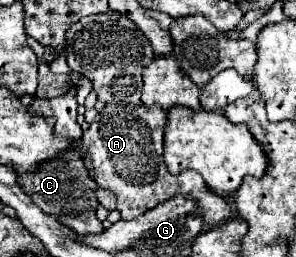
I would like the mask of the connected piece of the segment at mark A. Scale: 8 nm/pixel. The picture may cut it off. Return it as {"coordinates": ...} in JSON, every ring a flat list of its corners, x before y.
{"coordinates":[[107,105,83,133,83,147,91,157,93,179,103,189,109,189,117,197,117,211,121,219,139,217,155,205,175,197,189,195,203,213,205,225,219,225,233,215,227,199,209,193,203,177,193,171,185,171,173,177,163,161,163,135,165,135,167,111,145,109,145,105,131,105,123,111]]}

